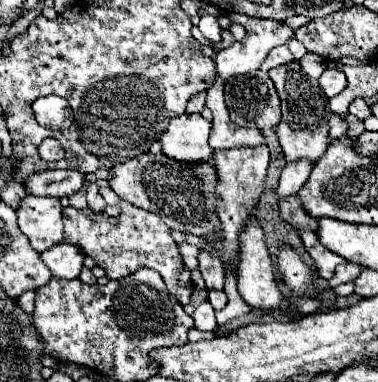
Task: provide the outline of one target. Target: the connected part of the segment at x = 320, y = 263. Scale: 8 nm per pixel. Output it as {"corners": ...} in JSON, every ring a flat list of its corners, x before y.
{"corners":[[299,230,299,234,301,234,301,240,303,240,305,248,309,250,311,258,315,260,321,278,331,278,333,272,335,272,335,268,337,268,339,264,345,264,345,262,347,262,347,260,341,258,339,254,333,254,329,248,325,248,325,246,319,242,319,238,317,238,315,232]]}

